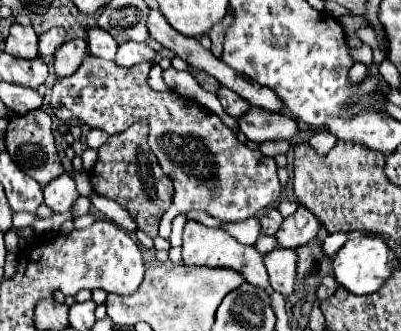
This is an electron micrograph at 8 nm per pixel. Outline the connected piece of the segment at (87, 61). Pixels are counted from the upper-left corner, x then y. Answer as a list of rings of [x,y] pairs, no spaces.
[[[86,55],[74,75],[54,83],[50,107],[60,121],[82,123],[88,129],[102,129],[108,135],[122,133],[136,121],[148,123],[148,145],[176,189],[172,205],[160,221],[158,235],[168,239],[172,219],[192,209],[232,223],[254,217],[276,203],[280,197],[280,181],[274,159],[240,143],[218,115],[202,105],[198,107],[192,99],[180,97],[174,91],[154,91],[146,81],[148,71],[150,63],[124,69],[114,61],[100,61],[98,57]]]

